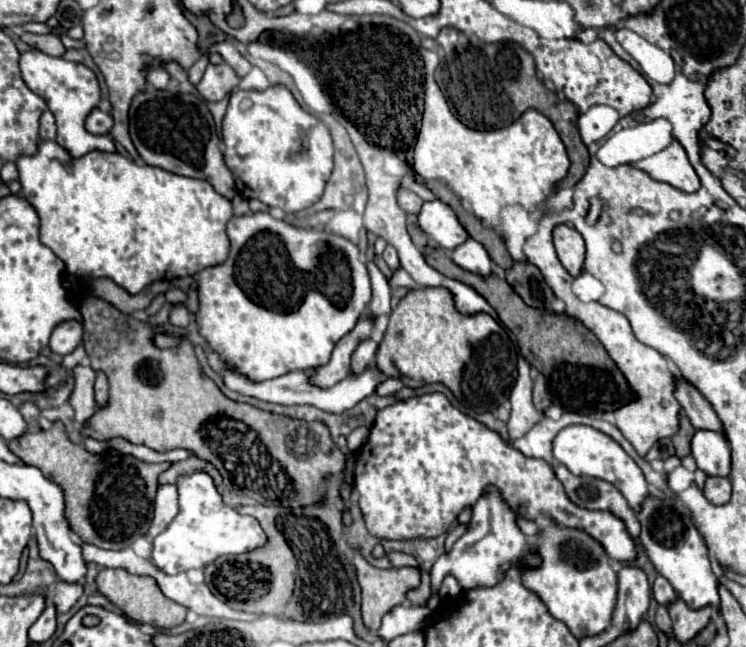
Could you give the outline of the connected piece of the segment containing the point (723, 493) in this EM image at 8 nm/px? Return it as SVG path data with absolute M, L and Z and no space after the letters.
M708 478L706 486L704 486L704 496L712 502L712 504L726 504L730 500L730 480L728 478Z

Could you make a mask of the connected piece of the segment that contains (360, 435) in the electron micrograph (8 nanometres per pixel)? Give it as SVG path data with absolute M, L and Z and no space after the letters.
M366 426L356 428L356 430L348 436L348 446L350 446L350 450L358 450L358 448L366 442L368 434L370 434L370 428L366 428Z

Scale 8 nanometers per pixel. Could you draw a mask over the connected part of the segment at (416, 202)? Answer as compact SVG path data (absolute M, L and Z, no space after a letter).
M400 188L400 192L398 192L398 204L400 204L400 208L406 214L416 214L418 216L418 212L420 212L420 208L422 208L424 202L414 192L410 192L406 188Z

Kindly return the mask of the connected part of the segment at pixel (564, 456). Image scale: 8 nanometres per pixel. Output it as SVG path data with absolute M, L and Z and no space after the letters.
M568 426L554 438L554 458L564 464L576 476L592 476L606 482L612 482L628 500L630 508L640 512L644 500L650 496L648 482L644 480L642 470L638 464L622 450L618 442L608 438L596 428L590 426Z

